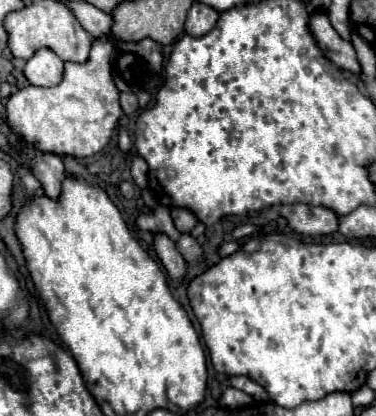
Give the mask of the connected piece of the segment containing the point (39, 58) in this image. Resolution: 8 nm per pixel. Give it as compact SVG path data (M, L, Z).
M39 49L23 69L31 85L53 87L63 79L63 61L51 49Z

